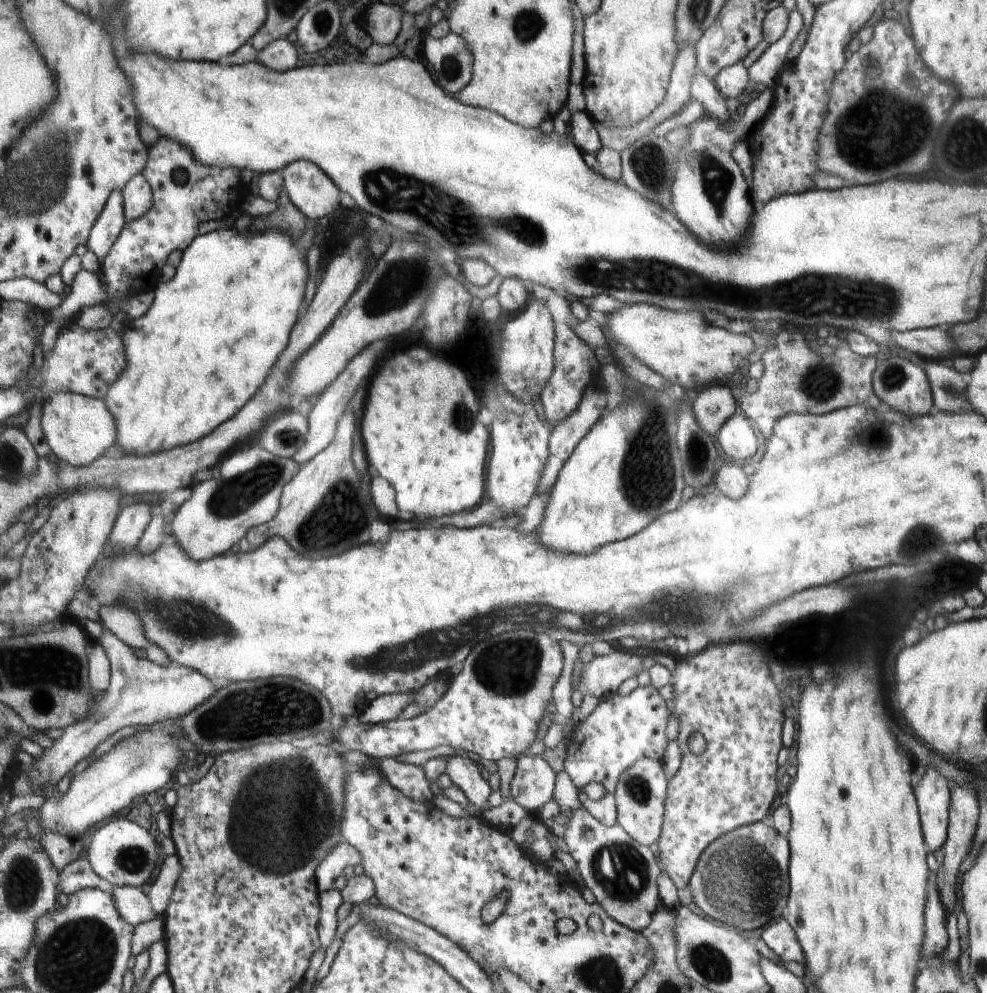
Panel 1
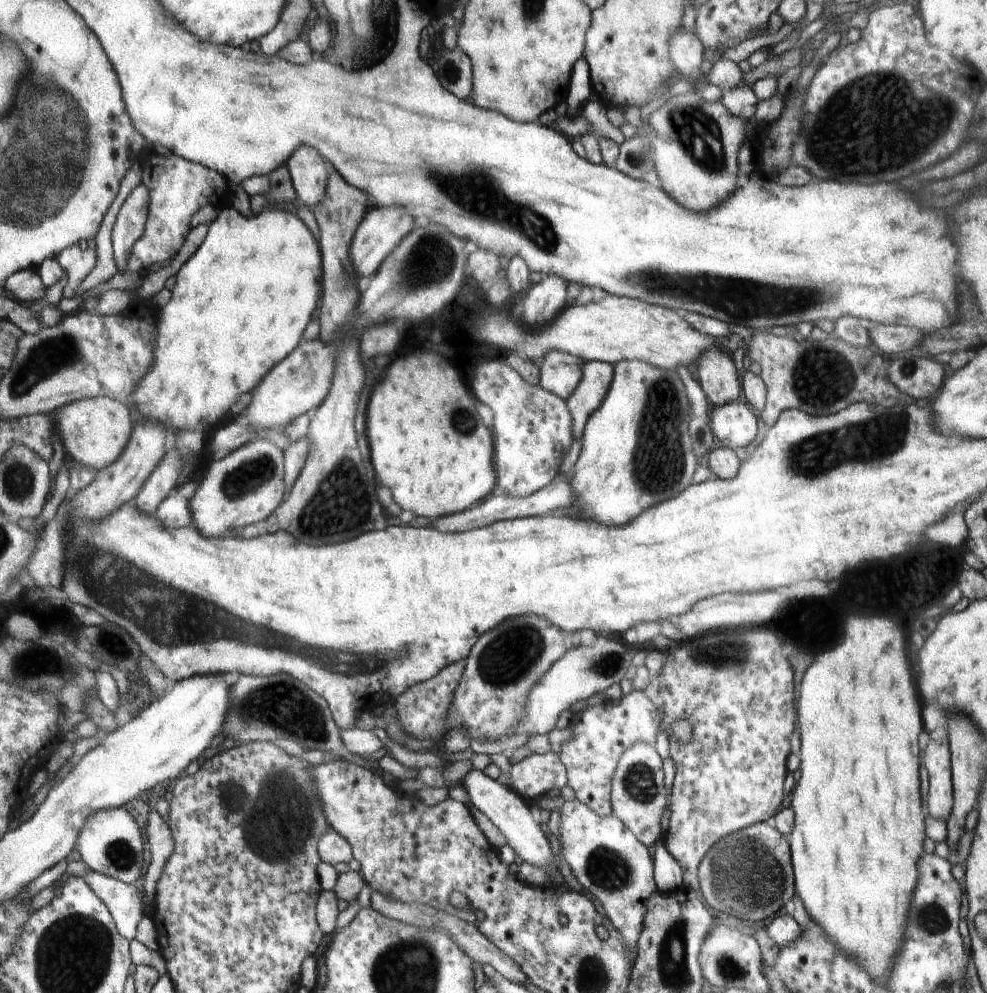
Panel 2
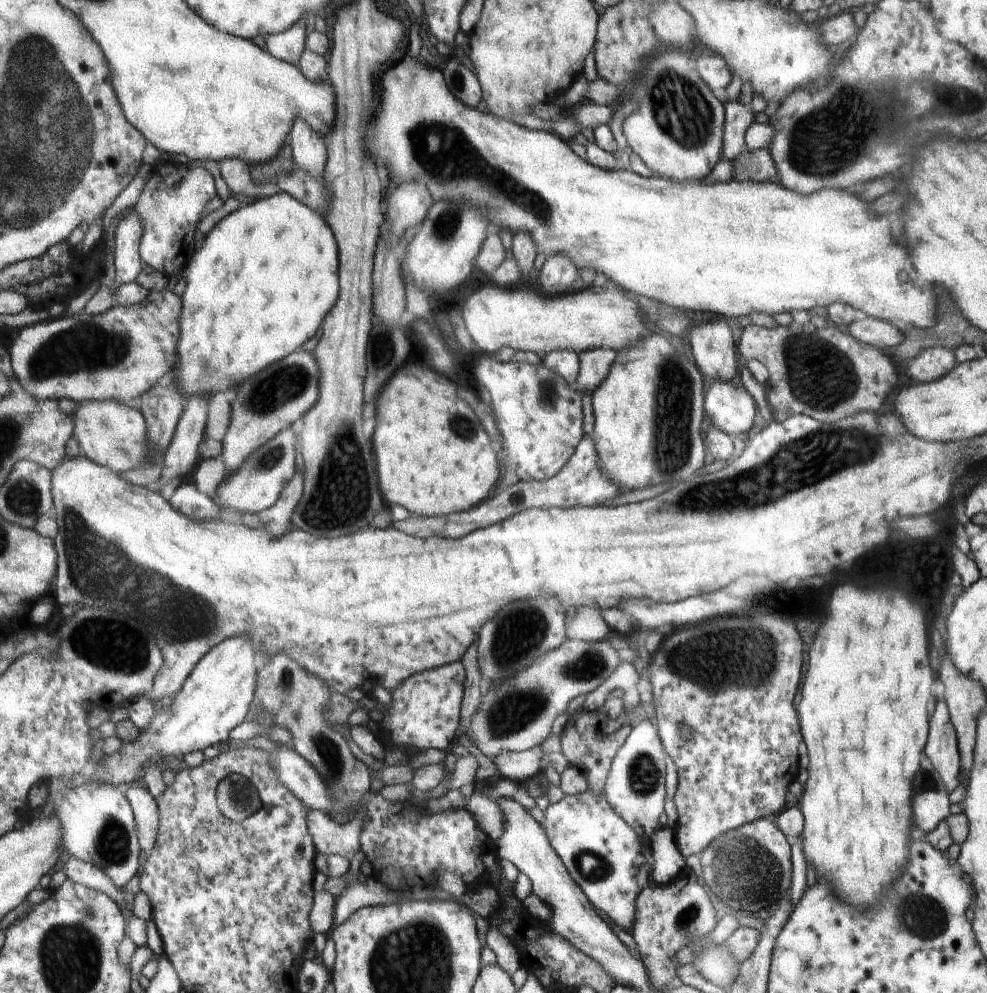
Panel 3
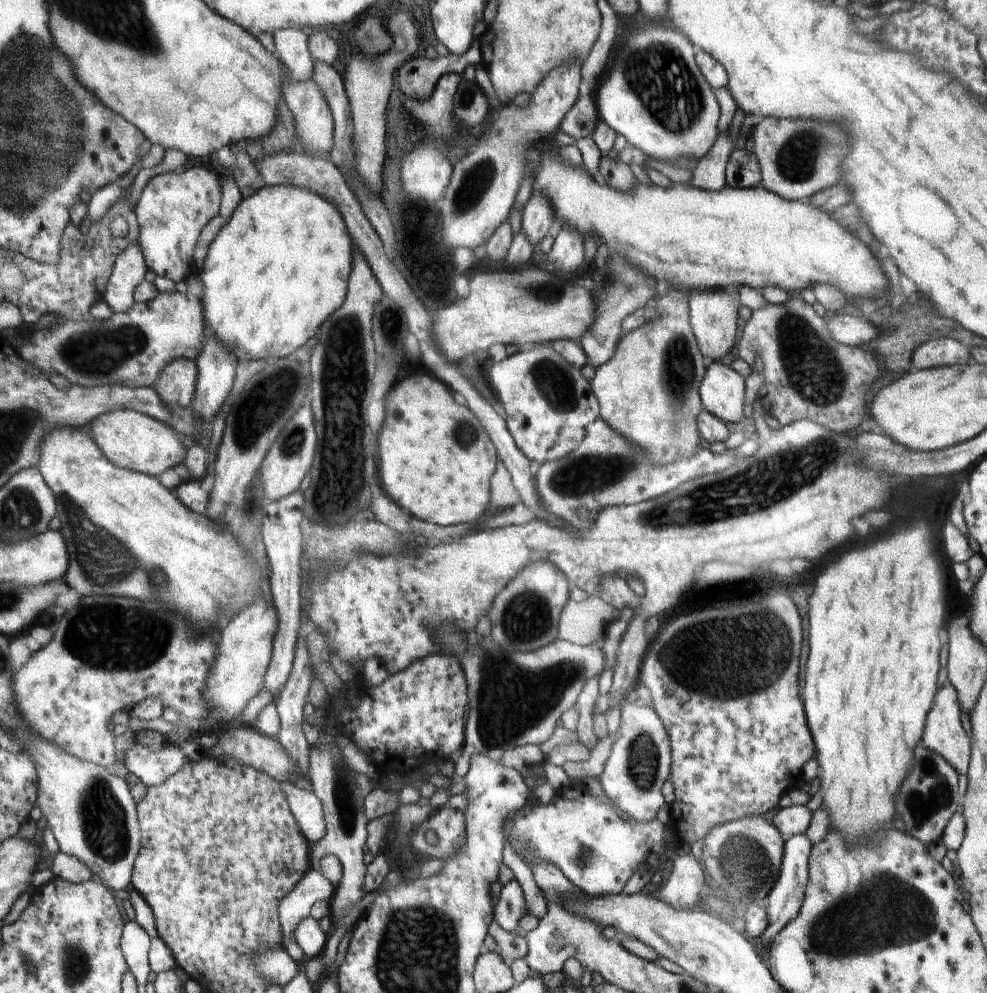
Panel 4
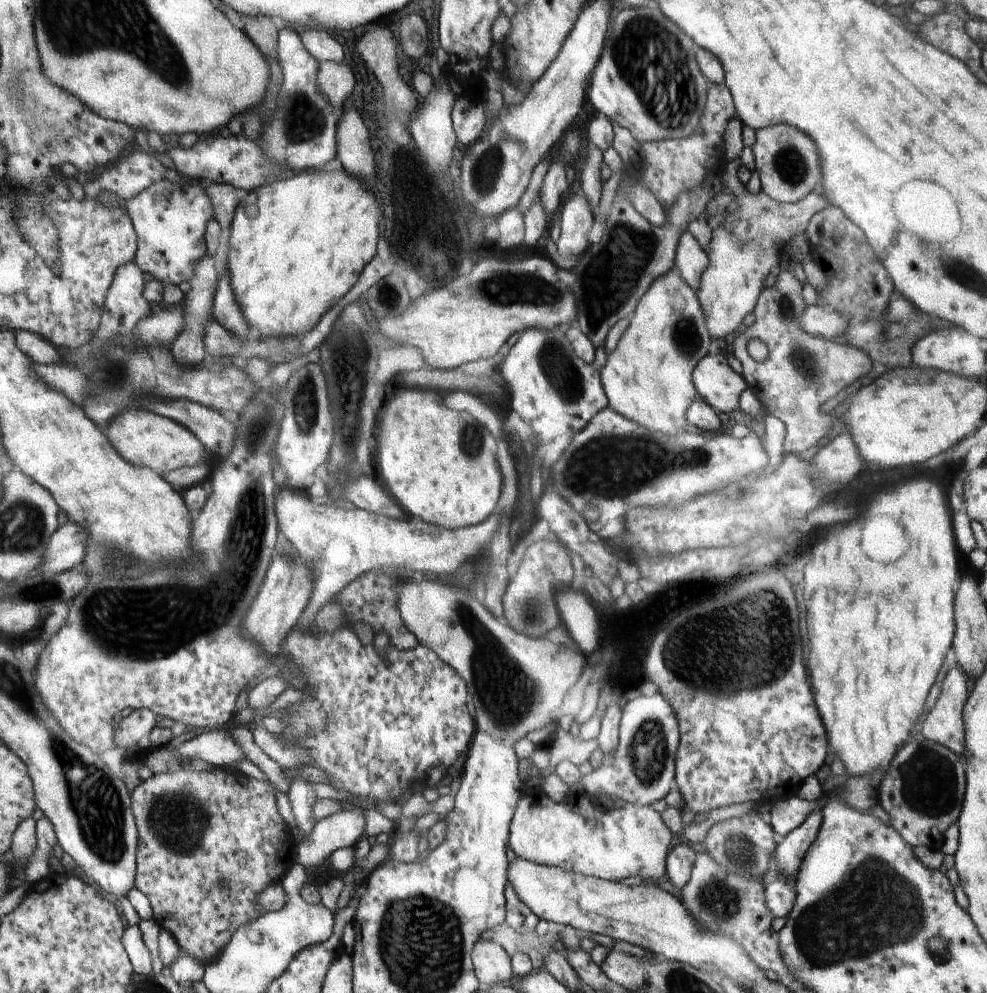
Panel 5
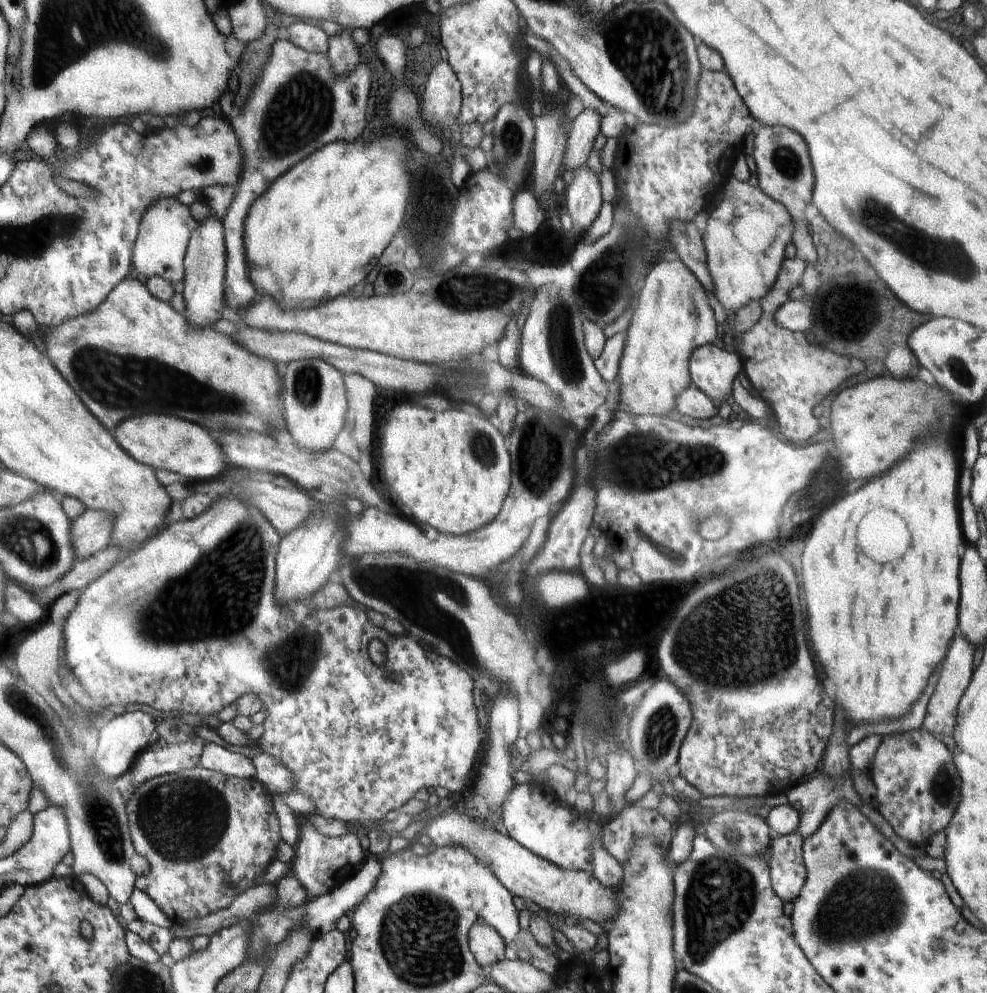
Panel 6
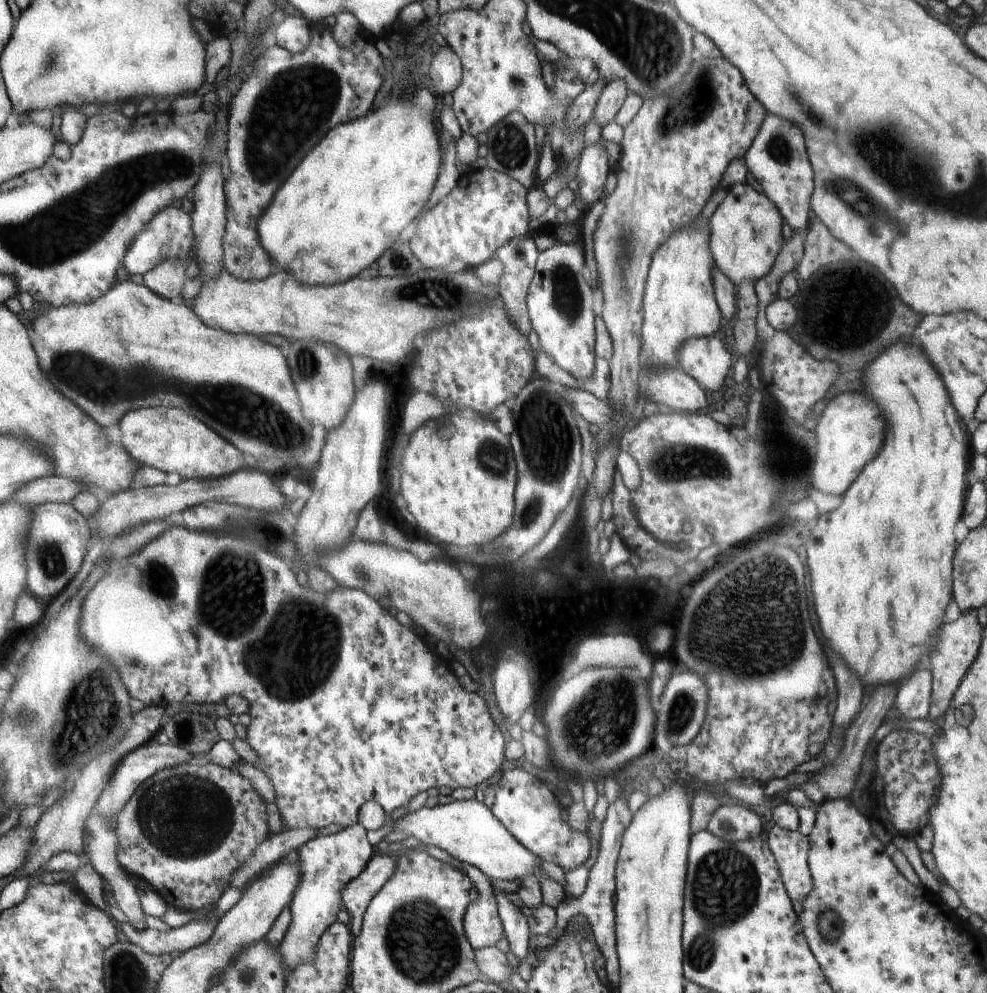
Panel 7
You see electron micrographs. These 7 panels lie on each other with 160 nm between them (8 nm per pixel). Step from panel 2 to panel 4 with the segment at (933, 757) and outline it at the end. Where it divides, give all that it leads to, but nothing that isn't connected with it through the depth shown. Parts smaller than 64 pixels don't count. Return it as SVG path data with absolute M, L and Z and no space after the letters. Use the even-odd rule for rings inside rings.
M944 684L936 695L935 706L927 715L924 745L942 755L958 776L968 768L968 736L960 724L959 695L952 684Z

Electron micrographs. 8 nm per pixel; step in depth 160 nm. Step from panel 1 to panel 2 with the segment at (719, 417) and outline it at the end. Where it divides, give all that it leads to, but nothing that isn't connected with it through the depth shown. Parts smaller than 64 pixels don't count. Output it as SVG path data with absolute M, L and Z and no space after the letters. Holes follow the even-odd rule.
M716 348L705 353L698 362L698 372L696 373L696 379L704 391L710 407L722 407L726 403L735 403L740 398L740 394L742 394L734 364L726 358L726 355L728 355L726 352L725 354L720 354L720 351L722 351L720 348Z

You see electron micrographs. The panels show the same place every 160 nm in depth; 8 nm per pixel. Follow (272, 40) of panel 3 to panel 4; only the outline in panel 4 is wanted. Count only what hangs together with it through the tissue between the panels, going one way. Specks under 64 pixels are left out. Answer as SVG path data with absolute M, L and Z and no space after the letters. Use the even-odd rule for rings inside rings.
M279 29L273 32L276 56L284 64L290 78L308 81L314 76L315 61L311 57L310 42L302 30Z

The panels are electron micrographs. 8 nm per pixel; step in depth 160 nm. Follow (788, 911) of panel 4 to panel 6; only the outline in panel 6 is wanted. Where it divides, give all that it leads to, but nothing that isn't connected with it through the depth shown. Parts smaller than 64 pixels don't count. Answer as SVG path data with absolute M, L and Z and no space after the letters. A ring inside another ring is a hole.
M853 771L844 777L820 774L810 782L796 785L796 788L786 793L791 804L797 800L800 802L799 825L796 832L803 841L821 827L822 822L840 799L862 806L860 794L854 790L851 778L854 773Z

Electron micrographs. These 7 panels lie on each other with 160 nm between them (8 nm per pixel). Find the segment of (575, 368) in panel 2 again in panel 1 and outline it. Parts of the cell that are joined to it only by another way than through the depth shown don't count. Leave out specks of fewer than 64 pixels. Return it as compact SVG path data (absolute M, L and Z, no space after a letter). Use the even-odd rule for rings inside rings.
M526 283L525 287L531 298L547 307L553 320L555 330L553 346L554 372L548 379L545 388L542 389L539 398L542 402L542 410L545 412L545 418L556 428L562 421L568 419L573 412L576 412L579 402L583 399L583 392L591 383L590 379L594 371L598 369L600 362L595 350L582 341L566 323L566 316L570 312L571 302L567 301L566 297L556 294L554 289L539 284Z

